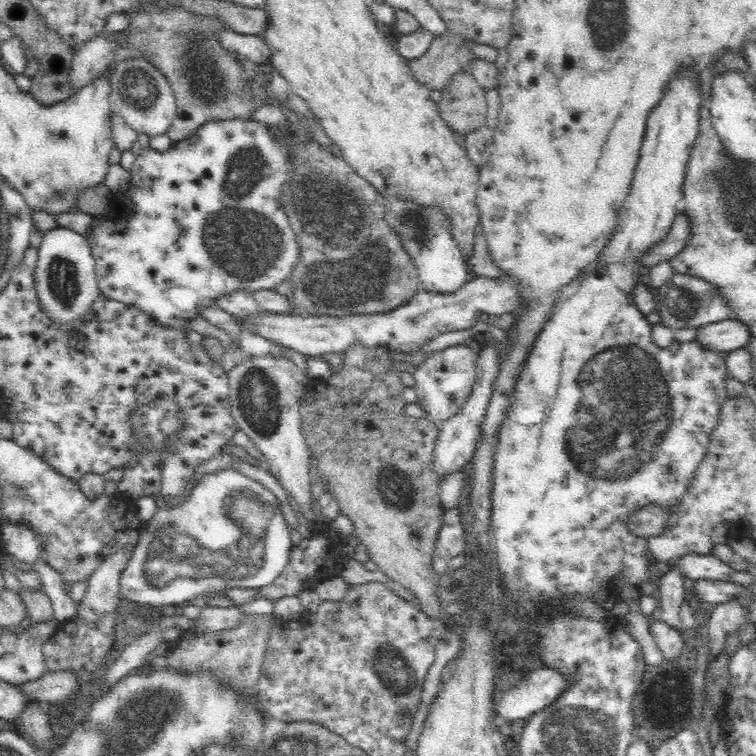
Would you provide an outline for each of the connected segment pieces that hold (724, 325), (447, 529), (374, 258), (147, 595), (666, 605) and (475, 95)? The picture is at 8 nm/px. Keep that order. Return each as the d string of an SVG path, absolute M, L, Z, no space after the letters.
M734 320L715 321L699 327L694 335L694 341L700 344L700 349L727 353L746 344L747 329Z
M448 508L445 510L436 554L437 572L441 575L453 573L450 569L450 560L466 550L468 550L468 532L466 526L462 524L462 512L459 508Z
M280 127L269 130L270 138L278 143L285 156L285 182L278 192L279 210L286 217L290 230L294 231L298 245L295 264L286 278L292 285L292 292L285 296L286 311L292 315L354 318L385 315L406 304L420 290L421 283L409 254L383 219L383 193L360 176L344 157L334 155L312 138L302 139Z
M225 470L205 476L198 484L195 484L191 492L187 494L175 504L170 505L168 508L162 509L162 514L158 515L149 527L142 530L139 536L139 541L136 545L134 555L126 564L126 568L122 570L118 578L118 586L120 590L120 596L131 602L131 605L144 604L144 607L152 607L154 604L162 604L162 606L168 606L168 604L178 604L178 600L190 600L190 596L198 596L198 584L202 584L202 578L213 577L219 574L224 580L230 580L230 574L232 571L229 570L229 566L236 566L237 564L254 564L254 574L252 578L248 578L246 582L238 582L240 586L244 588L257 588L270 584L281 572L284 570L286 564L288 564L288 554L292 548L291 537L287 523L282 516L280 511L279 502L276 500L274 492L265 489L257 481L253 481L248 477L232 470Z
M671 569L658 578L656 589L658 604L662 607L661 618L679 630L683 629L679 614L687 594L682 583L683 577L676 569Z
M460 70L442 90L439 113L455 132L477 131L487 124L486 92L472 71Z

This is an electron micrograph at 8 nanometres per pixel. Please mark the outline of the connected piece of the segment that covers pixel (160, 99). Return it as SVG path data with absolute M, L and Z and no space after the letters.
M131 59L118 64L113 73L111 103L119 115L140 135L164 134L177 117L177 96L169 77L146 59Z

